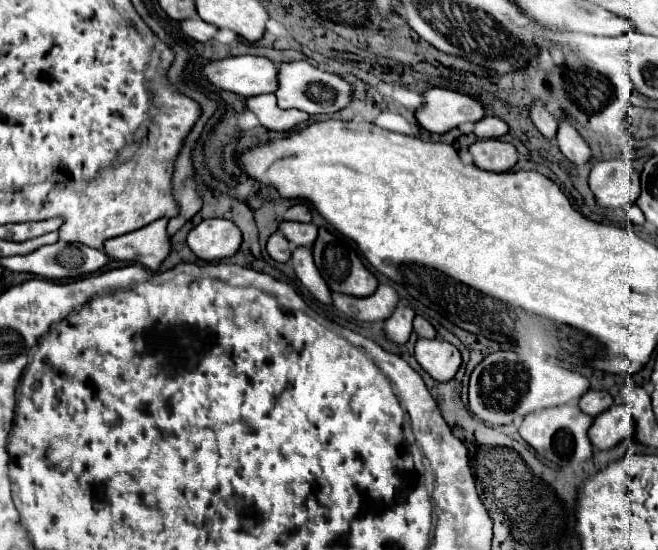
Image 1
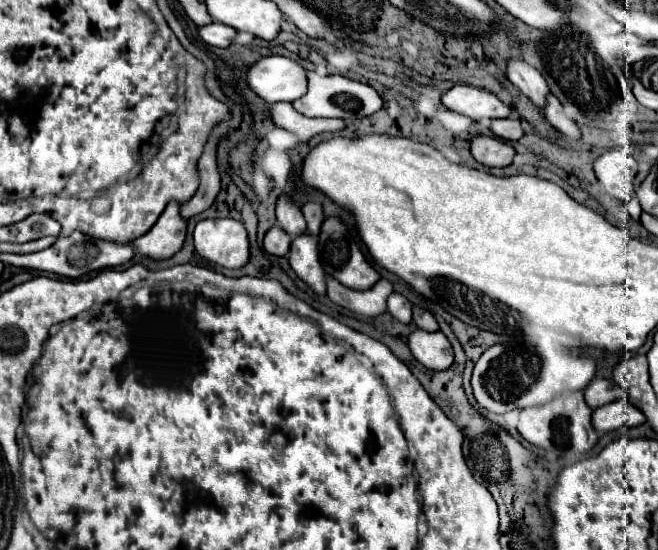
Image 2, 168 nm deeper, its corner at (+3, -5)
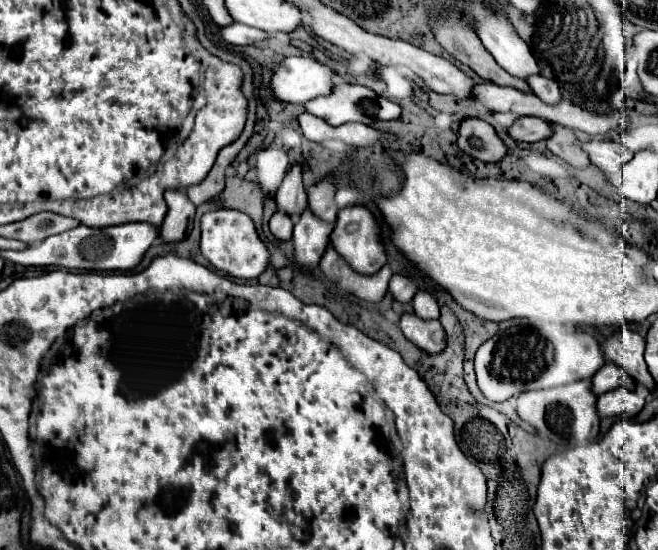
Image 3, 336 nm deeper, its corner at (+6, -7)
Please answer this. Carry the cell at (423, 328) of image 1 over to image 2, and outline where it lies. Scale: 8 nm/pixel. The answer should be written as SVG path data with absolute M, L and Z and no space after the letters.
M420 305L414 307L414 323L416 323L420 329L424 329L424 331L438 331L438 321L436 321L436 317L434 317L430 311L422 309Z

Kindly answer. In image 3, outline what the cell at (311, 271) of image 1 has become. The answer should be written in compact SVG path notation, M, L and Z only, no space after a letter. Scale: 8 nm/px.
M309 209L305 215L299 217L295 229L293 229L293 257L295 263L307 271L313 271L319 265L321 255L327 249L329 233L333 231L331 223L325 223L317 219Z

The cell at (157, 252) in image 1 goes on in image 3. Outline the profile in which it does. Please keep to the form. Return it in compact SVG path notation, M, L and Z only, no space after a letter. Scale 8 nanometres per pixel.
M185 189L179 191L167 191L167 215L159 227L159 239L163 243L179 243L185 239L193 229L193 217L195 217L195 205L187 199Z

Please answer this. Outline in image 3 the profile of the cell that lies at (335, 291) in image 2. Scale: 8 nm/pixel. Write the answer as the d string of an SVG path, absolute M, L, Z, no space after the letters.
M333 249L325 251L319 267L327 281L335 283L345 293L351 293L357 299L363 299L367 303L379 303L385 297L387 285L391 279L389 265L383 265L381 271L373 275L359 275L351 271L351 267Z

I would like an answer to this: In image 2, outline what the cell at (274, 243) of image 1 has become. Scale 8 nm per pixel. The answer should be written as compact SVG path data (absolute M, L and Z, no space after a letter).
M274 225L274 227L266 233L266 237L264 237L264 249L266 249L268 253L272 253L272 255L284 257L284 255L288 255L288 251L290 251L290 241L292 241L292 237L290 237L282 227Z

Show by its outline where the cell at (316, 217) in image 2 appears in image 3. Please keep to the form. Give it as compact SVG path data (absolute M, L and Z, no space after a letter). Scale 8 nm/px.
M323 179L321 183L307 189L309 209L311 211L315 209L313 215L317 215L321 221L335 223L335 219L337 219L337 207L333 201L333 195L335 195L335 187L331 185L329 179Z

